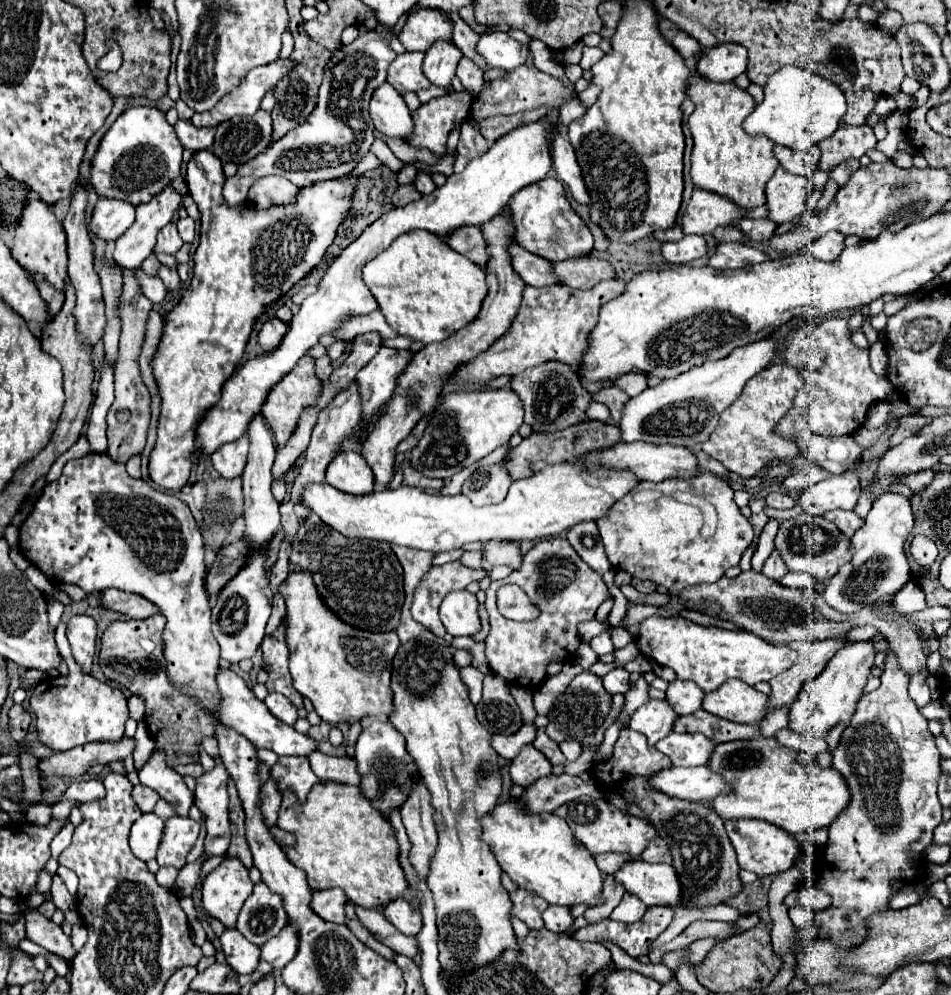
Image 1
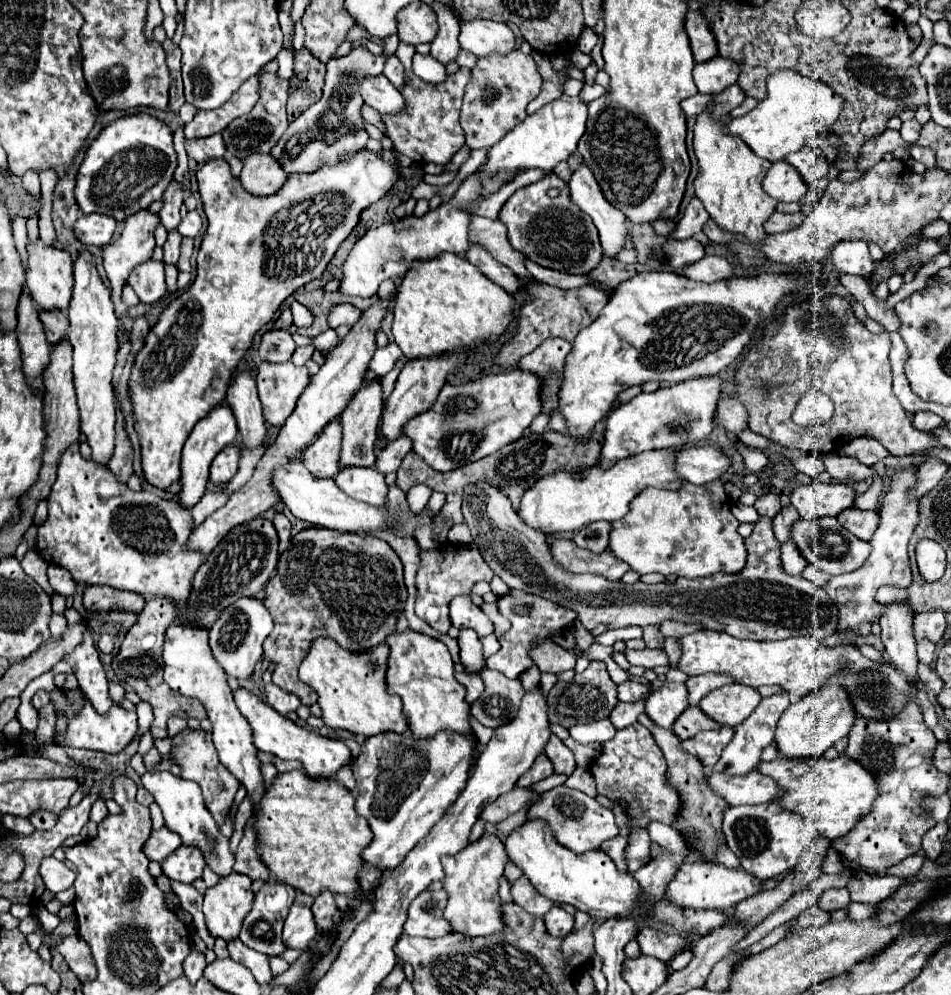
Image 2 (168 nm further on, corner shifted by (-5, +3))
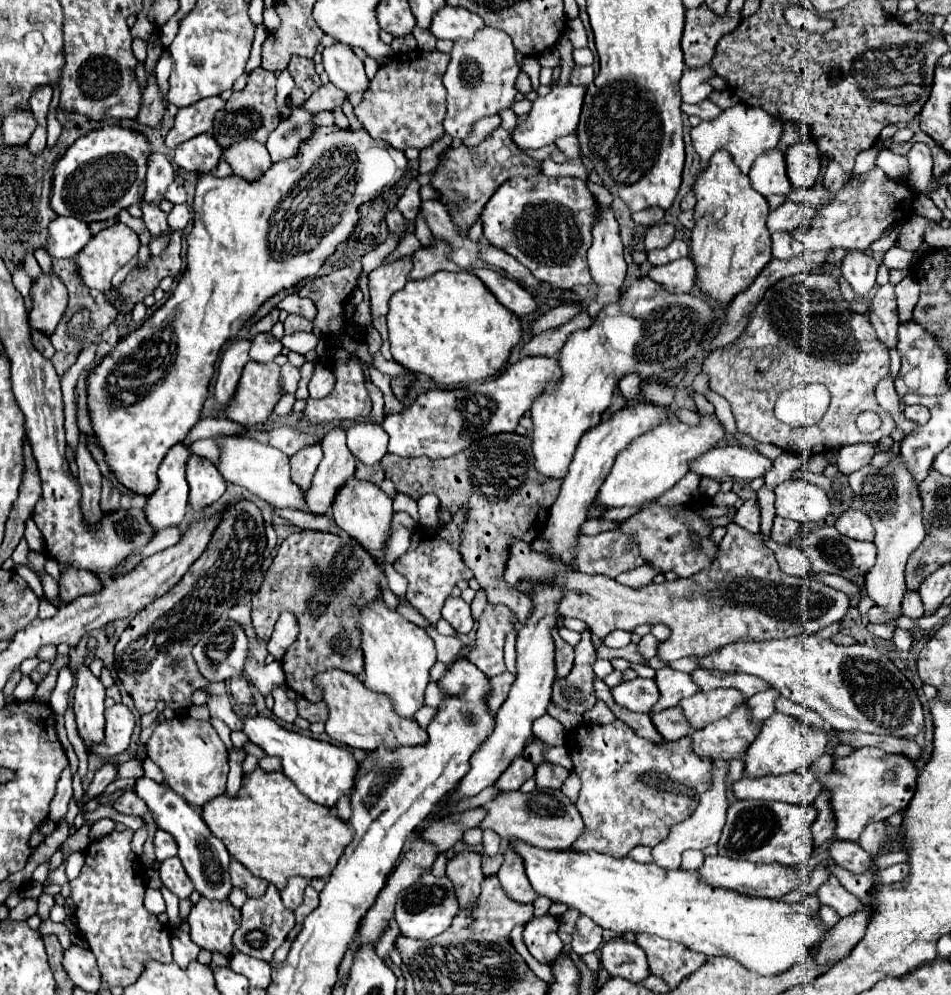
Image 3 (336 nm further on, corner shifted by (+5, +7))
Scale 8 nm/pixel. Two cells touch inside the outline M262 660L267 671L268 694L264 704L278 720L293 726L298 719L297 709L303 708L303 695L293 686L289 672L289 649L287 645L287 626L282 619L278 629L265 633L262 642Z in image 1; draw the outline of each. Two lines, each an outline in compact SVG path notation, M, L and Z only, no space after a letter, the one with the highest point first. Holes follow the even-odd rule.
M282 619L278 629L271 633L265 633L262 642L262 660L267 671L268 692L280 693L290 701L296 709L304 707L303 695L300 695L293 686L293 680L289 672L289 649L287 645L287 626Z
M270 693L266 696L264 704L270 713L278 720L293 726L298 719L297 709L280 693Z

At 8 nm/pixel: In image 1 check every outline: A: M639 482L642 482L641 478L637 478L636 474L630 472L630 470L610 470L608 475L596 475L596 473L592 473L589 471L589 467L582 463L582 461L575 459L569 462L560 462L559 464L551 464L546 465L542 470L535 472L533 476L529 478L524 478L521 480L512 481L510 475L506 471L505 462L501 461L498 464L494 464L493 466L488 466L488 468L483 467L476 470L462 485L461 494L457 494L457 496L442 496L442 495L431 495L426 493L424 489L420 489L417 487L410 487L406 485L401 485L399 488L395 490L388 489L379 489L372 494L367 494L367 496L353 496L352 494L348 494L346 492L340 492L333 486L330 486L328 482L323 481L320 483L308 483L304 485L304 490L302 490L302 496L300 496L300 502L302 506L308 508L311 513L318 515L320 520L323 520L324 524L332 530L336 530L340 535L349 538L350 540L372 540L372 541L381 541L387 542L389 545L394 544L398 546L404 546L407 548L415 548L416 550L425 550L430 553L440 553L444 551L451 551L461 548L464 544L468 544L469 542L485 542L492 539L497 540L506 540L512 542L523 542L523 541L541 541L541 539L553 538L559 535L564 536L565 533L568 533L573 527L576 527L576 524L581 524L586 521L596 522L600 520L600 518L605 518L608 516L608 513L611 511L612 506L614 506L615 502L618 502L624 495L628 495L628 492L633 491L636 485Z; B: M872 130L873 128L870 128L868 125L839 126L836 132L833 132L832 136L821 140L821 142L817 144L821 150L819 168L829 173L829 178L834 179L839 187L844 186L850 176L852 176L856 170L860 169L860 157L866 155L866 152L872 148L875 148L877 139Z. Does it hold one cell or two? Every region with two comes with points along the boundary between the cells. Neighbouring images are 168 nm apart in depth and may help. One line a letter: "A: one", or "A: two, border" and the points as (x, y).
A: two, border (513, 481), (509, 485), (504, 499), (499, 502), (476, 506), (461, 493)
B: two, border (858, 159), (845, 159), (838, 163), (829, 173)

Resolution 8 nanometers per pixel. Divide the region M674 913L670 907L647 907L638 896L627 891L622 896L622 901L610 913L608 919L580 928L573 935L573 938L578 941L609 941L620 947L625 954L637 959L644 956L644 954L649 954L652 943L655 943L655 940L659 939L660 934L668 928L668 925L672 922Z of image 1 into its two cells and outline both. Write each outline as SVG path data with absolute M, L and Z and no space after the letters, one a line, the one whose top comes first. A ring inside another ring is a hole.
M627 891L622 896L622 901L610 913L609 918L623 924L633 924L642 919L646 911L648 911L646 904L638 896Z
M651 906L636 923L623 924L608 918L580 928L573 938L578 941L609 941L637 959L649 954L652 943L668 928L674 913L670 907Z

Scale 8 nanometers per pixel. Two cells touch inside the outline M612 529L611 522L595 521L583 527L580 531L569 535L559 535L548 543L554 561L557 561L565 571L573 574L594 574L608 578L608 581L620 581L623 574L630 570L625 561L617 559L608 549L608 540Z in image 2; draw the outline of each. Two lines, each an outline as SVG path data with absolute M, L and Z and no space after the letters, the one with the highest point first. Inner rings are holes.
M595 521L571 535L574 544L592 553L600 554L608 548L611 522Z
M569 535L554 537L548 546L554 561L573 574L594 574L608 578L608 581L620 581L630 570L629 565L617 559L610 549L600 554L592 553L574 544Z

